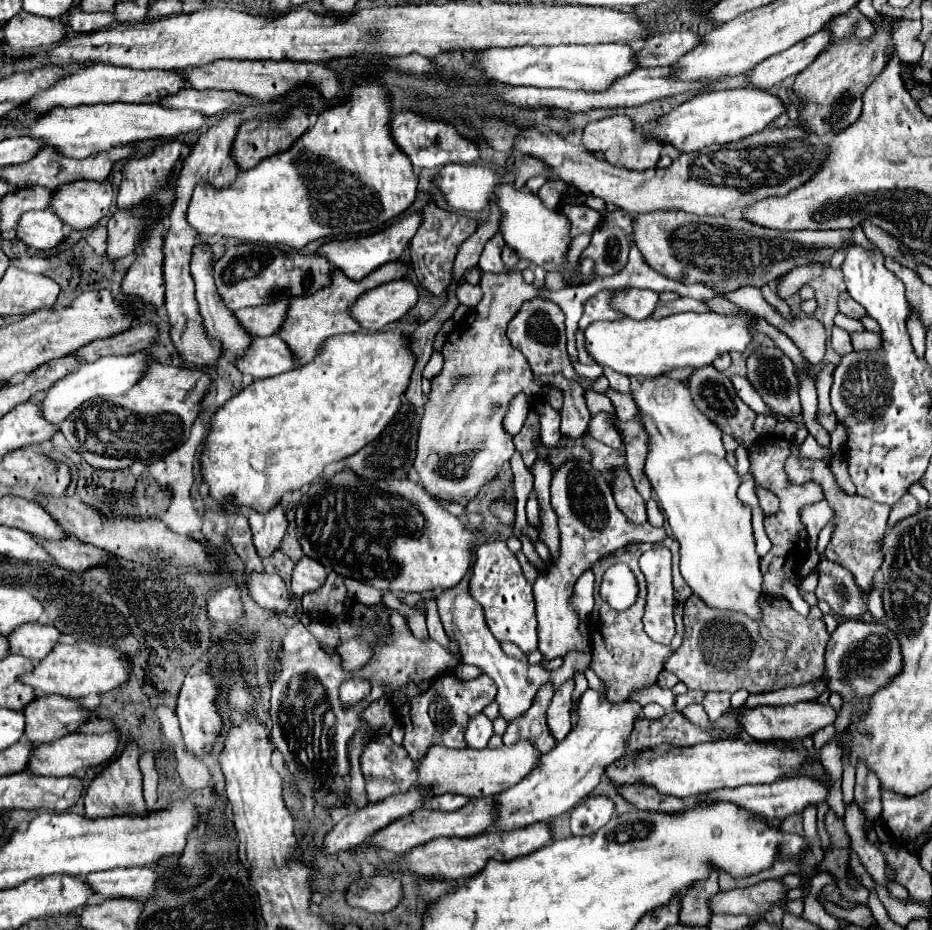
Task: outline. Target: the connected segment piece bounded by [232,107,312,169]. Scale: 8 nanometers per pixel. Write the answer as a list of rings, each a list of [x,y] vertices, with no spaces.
[[[298,107],[290,113],[290,117],[282,119],[282,121],[270,121],[270,119],[256,119],[256,121],[248,121],[238,129],[238,135],[232,143],[232,159],[240,169],[252,169],[256,167],[262,159],[276,155],[276,153],[284,153],[284,149],[290,149],[292,143],[302,137],[312,125],[312,119],[308,117],[304,107]]]

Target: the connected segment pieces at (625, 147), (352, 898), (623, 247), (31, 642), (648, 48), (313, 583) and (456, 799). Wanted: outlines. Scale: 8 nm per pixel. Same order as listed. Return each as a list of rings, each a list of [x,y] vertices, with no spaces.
[[[622,115],[588,123],[588,125],[584,127],[582,141],[584,141],[584,147],[586,147],[590,153],[600,153],[602,159],[608,161],[610,165],[624,167],[624,169],[630,169],[630,171],[656,169],[656,163],[658,163],[658,159],[660,159],[660,149],[662,149],[662,145],[660,145],[658,141],[654,141],[654,139],[644,139],[642,135],[638,135],[638,131],[634,129],[632,121],[630,121],[628,117],[622,117]]]
[[[360,875],[348,889],[348,905],[350,907],[362,907],[370,913],[388,913],[392,911],[400,899],[402,899],[402,883],[398,877],[392,875]]]
[[[614,209],[606,213],[600,227],[594,231],[592,241],[584,249],[582,257],[596,261],[598,277],[614,275],[626,265],[630,245],[634,245],[632,225],[632,215],[624,213],[622,209]]]
[[[42,623],[22,625],[8,635],[10,653],[24,655],[32,661],[44,659],[58,643],[58,639],[60,639],[60,631],[54,625],[42,625]]]
[[[656,33],[644,39],[644,45],[636,51],[638,67],[664,67],[674,65],[686,51],[694,49],[700,37],[686,33]]]
[[[302,557],[300,563],[294,567],[292,575],[292,593],[296,597],[302,597],[304,593],[312,593],[324,585],[328,577],[326,567],[310,557]]]
[[[444,793],[444,795],[432,797],[430,803],[428,803],[428,809],[434,809],[434,811],[456,811],[462,805],[466,805],[468,801],[470,801],[468,797],[460,797],[456,793]]]

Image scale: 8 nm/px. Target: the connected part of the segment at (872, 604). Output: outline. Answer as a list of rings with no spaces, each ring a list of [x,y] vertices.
[[[876,585],[868,591],[868,607],[870,607],[872,617],[876,617],[876,621],[884,615],[884,609],[882,609],[882,597],[880,597],[880,591],[878,591]]]

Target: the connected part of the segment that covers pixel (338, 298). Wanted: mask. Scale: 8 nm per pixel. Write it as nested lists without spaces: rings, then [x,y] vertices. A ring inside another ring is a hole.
[[[386,263],[382,267],[378,267],[376,271],[372,271],[370,275],[366,275],[362,281],[352,281],[348,277],[344,277],[344,273],[338,273],[334,269],[332,275],[332,285],[316,291],[314,295],[302,297],[302,299],[288,299],[288,313],[286,319],[278,331],[280,339],[286,341],[286,345],[292,349],[292,353],[296,353],[296,357],[300,357],[300,365],[310,363],[316,355],[316,351],[322,347],[322,343],[338,333],[352,333],[358,331],[360,325],[348,315],[348,307],[368,289],[374,289],[382,283],[388,283],[392,279],[400,279],[406,275],[406,265],[402,263]]]

